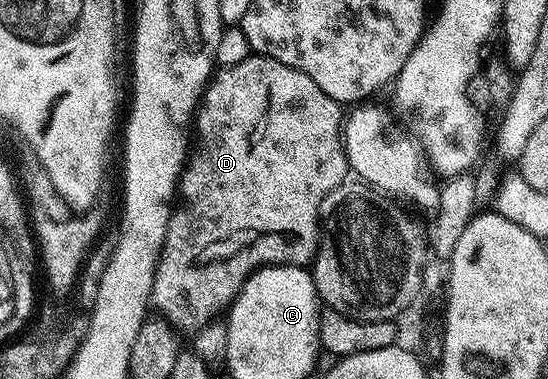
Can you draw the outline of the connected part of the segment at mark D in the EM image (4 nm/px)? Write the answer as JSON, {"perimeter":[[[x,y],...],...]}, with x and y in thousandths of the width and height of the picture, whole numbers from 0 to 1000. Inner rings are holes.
{"perimeter":[[[456,140],[443,169],[429,169],[429,179],[403,179],[391,193],[374,232],[367,277],[356,303],[356,383],[341,417],[341,435],[327,472],[327,522],[339,533],[332,554],[318,551],[308,570],[308,607],[301,615],[301,646],[294,654],[294,675],[286,683],[276,797],[288,807],[292,831],[325,873],[358,876],[367,860],[391,842],[398,826],[416,821],[427,786],[438,776],[443,749],[478,702],[555,702],[569,694],[578,670],[582,636],[582,578],[578,554],[589,528],[613,491],[631,478],[639,456],[637,427],[630,420],[626,388],[626,280],[604,264],[568,201],[531,179],[524,169],[509,169],[509,158],[489,153],[478,142]]]}

